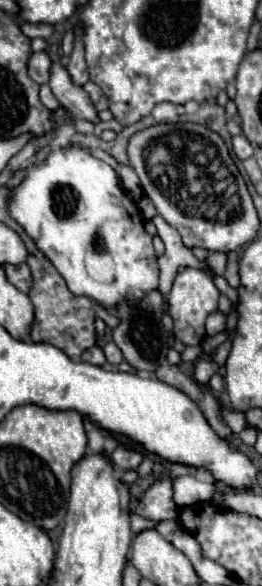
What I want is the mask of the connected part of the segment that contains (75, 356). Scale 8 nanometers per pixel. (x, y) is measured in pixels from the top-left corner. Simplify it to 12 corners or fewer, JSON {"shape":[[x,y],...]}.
{"shape":[[30,254],[30,338],[72,360],[98,344],[92,300]]}

